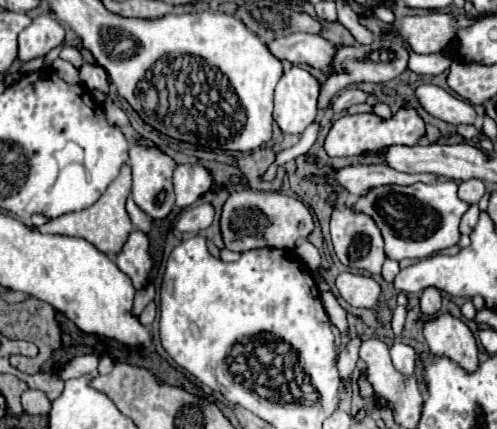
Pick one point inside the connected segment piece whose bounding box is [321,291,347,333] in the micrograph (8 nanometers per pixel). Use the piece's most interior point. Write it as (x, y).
(336, 313)

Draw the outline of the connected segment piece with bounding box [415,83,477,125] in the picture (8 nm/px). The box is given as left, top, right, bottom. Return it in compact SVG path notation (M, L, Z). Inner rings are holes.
M425 83L417 87L415 93L419 97L419 103L425 107L425 111L429 111L437 119L443 119L453 125L459 125L459 123L473 125L473 121L477 119L477 113L471 103L453 97L451 93L443 91L437 85Z

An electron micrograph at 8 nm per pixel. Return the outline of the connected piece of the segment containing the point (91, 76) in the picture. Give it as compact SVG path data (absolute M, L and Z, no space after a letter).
M83 63L81 65L81 83L85 89L101 89L103 93L109 95L109 79L103 67L99 65L91 65L91 63Z

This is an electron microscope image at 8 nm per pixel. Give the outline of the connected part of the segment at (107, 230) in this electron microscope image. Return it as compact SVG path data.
M129 165L121 167L119 177L107 187L107 191L99 197L99 201L83 211L75 211L75 213L65 213L61 217L49 219L45 225L37 227L37 225L29 225L33 231L39 233L61 233L61 235L81 235L83 239L87 239L91 245L95 245L101 253L109 255L109 257L117 257L119 249L123 249L123 241L127 241L129 233L133 231L133 223L125 211L125 199L129 197L131 191L131 169Z

